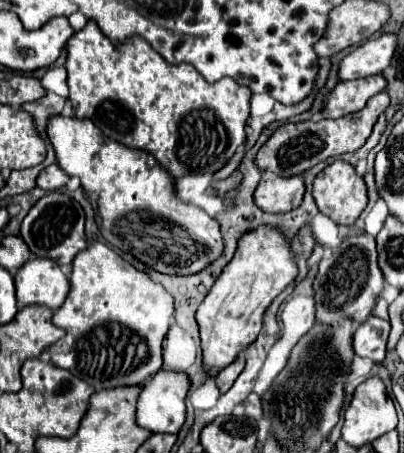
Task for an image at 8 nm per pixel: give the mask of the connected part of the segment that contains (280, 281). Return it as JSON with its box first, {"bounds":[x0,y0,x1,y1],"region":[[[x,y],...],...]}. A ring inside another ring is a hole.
{"bounds":[195,226,299,374],"region":[[[261,226],[261,230],[249,230],[249,234],[241,238],[235,256],[219,274],[195,314],[203,350],[203,370],[207,374],[217,374],[229,366],[243,348],[255,342],[263,328],[265,310],[297,278],[297,274],[299,270],[293,260],[291,242],[281,230]]]}

